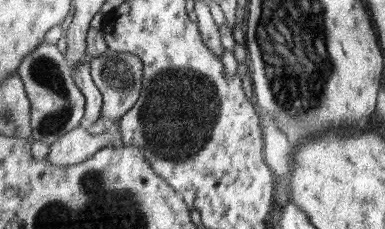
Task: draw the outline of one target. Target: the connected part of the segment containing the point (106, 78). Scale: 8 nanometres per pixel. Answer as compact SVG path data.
M109 48L104 55L91 58L92 79L103 97L101 118L105 122L118 121L136 103L142 89L142 68L142 60L137 55Z

